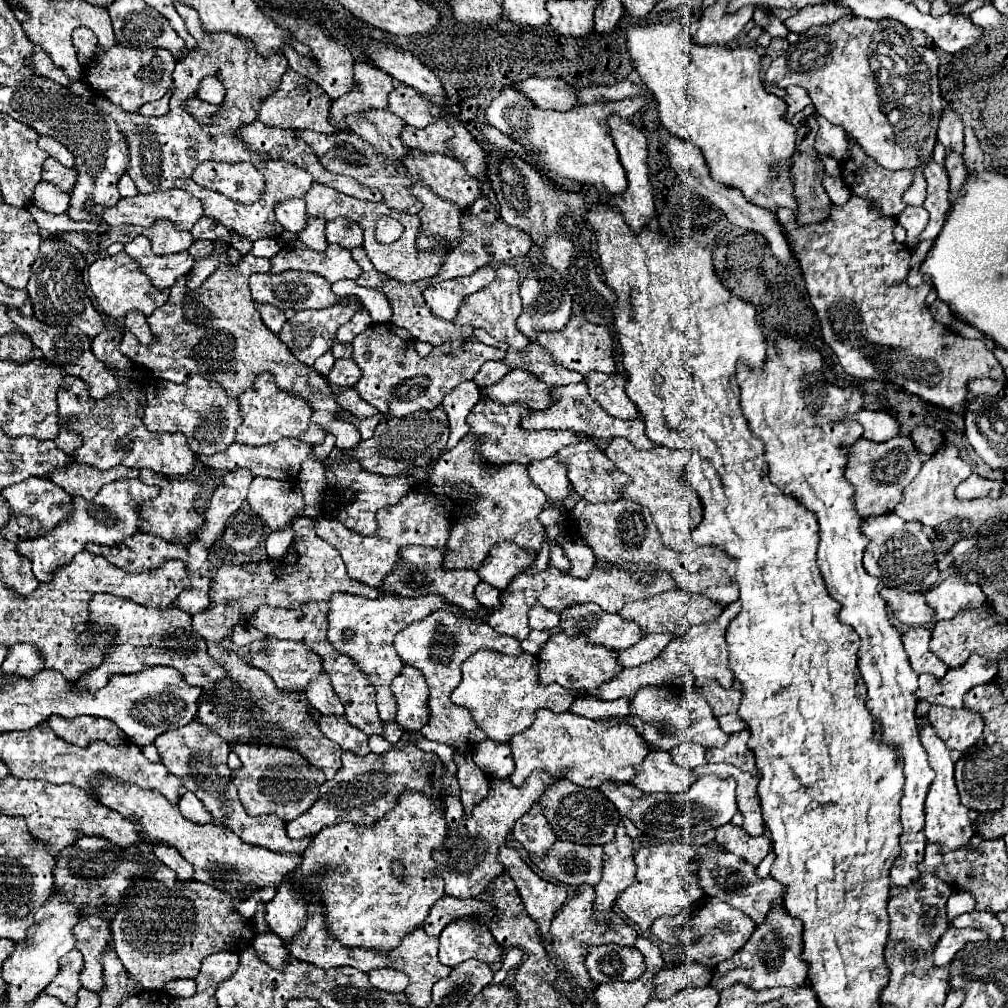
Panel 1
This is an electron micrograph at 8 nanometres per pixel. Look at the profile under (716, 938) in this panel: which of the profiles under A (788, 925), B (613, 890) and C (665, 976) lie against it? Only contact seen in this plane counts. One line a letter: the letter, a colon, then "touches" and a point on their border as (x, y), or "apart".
A: touches (737, 950)
B: apart
C: touches (704, 965)

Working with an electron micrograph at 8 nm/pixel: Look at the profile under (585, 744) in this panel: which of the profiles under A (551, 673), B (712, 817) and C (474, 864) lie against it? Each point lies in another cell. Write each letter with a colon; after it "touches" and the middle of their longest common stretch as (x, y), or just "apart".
A: apart
B: touches (617, 781)
C: touches (531, 774)

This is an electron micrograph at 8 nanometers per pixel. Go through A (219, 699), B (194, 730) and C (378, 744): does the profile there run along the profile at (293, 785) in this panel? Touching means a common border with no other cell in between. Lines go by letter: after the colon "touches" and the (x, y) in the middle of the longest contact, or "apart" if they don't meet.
A: touches (286, 748)
B: touches (244, 807)
C: apart

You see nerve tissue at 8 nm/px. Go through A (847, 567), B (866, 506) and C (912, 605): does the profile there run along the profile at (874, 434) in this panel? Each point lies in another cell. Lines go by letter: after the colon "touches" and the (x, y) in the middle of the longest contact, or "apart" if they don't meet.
A: touches (858, 421)
B: touches (880, 442)
C: apart

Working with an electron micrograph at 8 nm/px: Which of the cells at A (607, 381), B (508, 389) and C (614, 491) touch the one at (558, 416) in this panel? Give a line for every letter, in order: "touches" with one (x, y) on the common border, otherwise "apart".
A: touches (603, 406)
B: touches (546, 407)
C: touches (586, 435)

